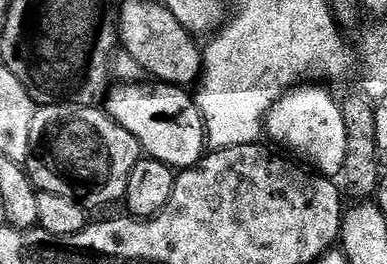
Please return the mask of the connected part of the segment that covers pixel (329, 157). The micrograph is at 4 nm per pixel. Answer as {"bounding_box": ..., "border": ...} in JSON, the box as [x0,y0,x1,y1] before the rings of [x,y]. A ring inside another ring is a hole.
{"bounding_box":[267,83,350,179],"border":[[[317,83],[294,87],[274,105],[267,118],[267,137],[277,145],[289,144],[301,157],[306,157],[318,174],[333,179],[341,173],[348,157],[350,143],[344,115],[338,98],[328,93],[328,88]]]}

